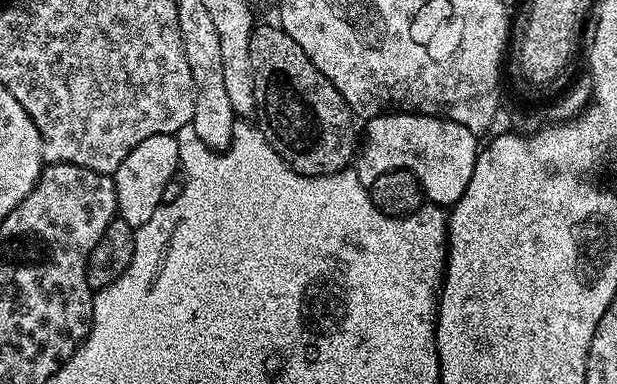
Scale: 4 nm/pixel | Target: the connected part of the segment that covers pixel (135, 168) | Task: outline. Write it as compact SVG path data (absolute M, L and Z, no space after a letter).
M154 134L154 138L146 138L146 142L138 142L130 154L118 166L114 173L116 181L116 210L119 219L125 220L131 228L141 228L150 218L154 218L154 210L162 204L162 190L166 182L181 167L178 154L178 142L175 135Z

